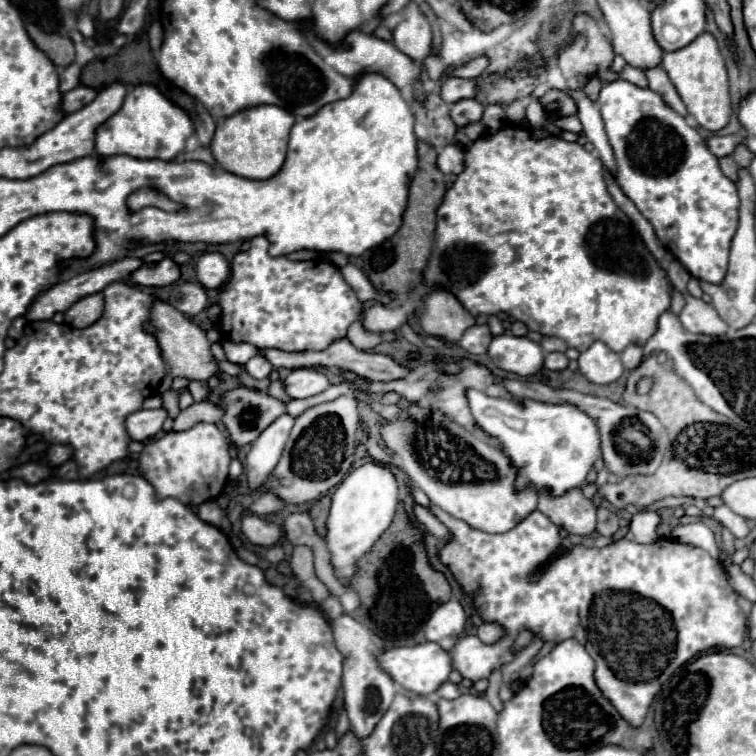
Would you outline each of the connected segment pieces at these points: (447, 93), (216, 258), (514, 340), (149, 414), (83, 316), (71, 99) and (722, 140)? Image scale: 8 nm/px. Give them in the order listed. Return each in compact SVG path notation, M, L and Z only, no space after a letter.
M445 78L441 82L441 100L445 104L455 104L463 98L475 96L475 80L465 78Z
M203 252L197 258L195 268L197 268L197 280L205 288L215 288L217 290L229 278L229 262L219 252Z
M495 336L489 346L491 360L507 372L519 376L533 376L543 368L543 348L527 336Z
M165 408L157 410L137 410L125 418L125 428L131 440L147 440L151 436L157 436L163 428L163 420L167 418Z
M97 292L97 294L89 294L81 300L77 300L63 316L65 316L65 322L69 326L75 326L75 328L87 328L91 324L95 324L101 314L103 314L103 294Z
M81 84L81 86L77 86L77 88L63 94L63 112L71 114L71 112L83 108L85 104L89 104L95 96L97 96L95 88L89 88L89 86Z
M743 134L739 136L713 136L707 140L707 146L709 150L717 156L717 158L723 158L723 156L731 156L735 146L739 146L743 142Z

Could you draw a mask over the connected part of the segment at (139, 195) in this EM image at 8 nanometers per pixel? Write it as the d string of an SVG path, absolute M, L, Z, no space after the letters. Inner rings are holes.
M141 188L137 190L131 198L129 198L129 208L131 210L141 210L145 206L157 206L157 208L163 208L167 212L175 212L175 210L181 210L181 206L173 200L169 200L167 196L159 194L155 188Z

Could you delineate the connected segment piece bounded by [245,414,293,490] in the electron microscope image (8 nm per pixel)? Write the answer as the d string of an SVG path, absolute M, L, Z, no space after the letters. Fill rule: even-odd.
M283 414L271 426L267 426L267 430L263 430L259 438L251 444L245 464L245 474L251 490L257 490L273 474L273 468L283 454L283 446L287 444L287 434L291 432L291 426L293 416Z

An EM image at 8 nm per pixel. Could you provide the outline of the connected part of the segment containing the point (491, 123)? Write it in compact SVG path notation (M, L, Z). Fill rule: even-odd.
M489 104L484 108L481 122L485 131L495 133L501 128L505 119L505 110L501 106L497 104Z

